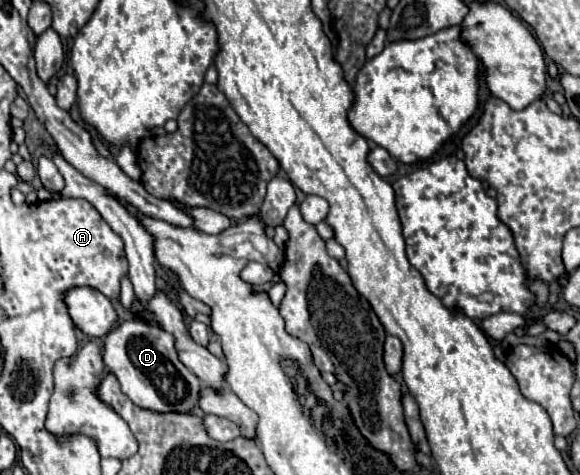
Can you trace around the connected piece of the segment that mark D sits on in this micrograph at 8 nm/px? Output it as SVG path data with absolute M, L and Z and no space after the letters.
M125 321L105 337L103 359L111 373L119 379L121 391L141 409L155 413L191 413L199 403L201 381L181 361L177 363L175 339L159 325L147 321Z

